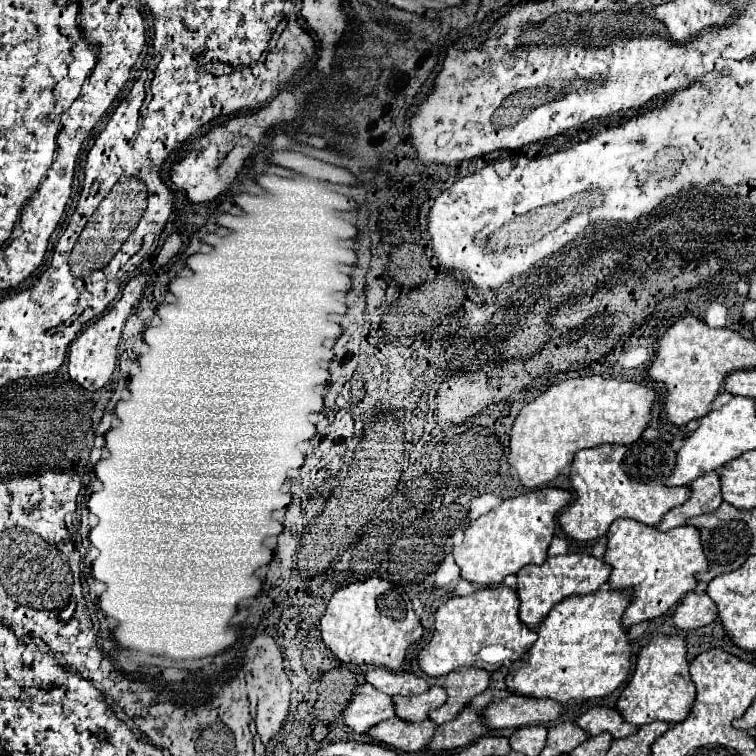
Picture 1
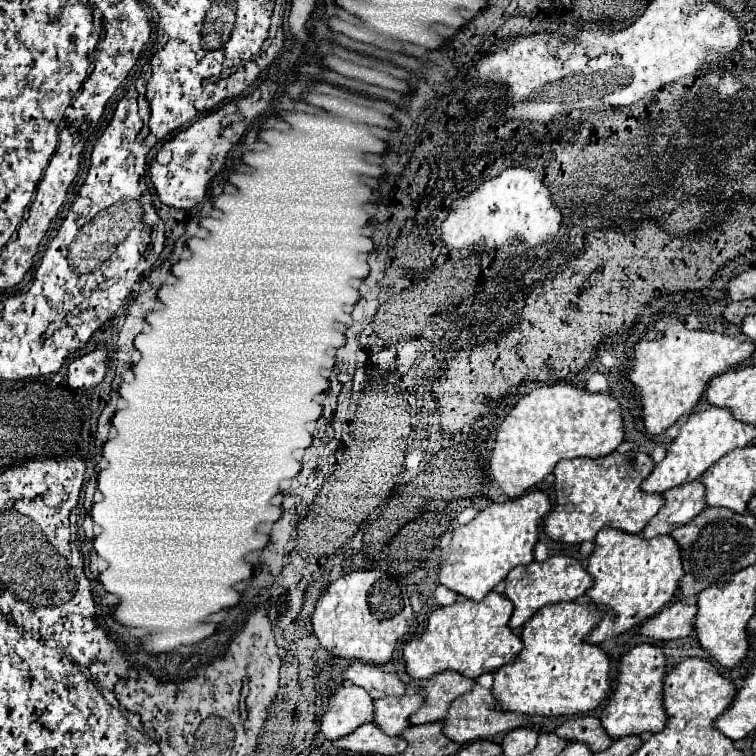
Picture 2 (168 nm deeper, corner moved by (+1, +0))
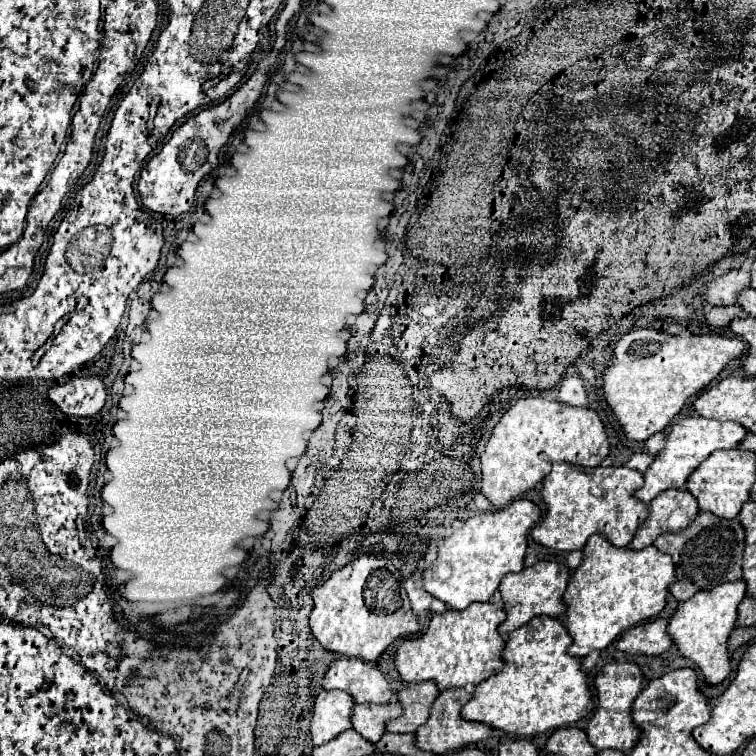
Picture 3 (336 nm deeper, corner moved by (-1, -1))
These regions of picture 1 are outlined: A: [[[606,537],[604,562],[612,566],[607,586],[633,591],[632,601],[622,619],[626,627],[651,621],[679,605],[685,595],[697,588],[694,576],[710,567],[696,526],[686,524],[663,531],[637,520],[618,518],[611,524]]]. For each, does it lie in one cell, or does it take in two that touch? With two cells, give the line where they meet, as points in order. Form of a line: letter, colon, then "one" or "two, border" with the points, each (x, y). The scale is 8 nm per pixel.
A: one

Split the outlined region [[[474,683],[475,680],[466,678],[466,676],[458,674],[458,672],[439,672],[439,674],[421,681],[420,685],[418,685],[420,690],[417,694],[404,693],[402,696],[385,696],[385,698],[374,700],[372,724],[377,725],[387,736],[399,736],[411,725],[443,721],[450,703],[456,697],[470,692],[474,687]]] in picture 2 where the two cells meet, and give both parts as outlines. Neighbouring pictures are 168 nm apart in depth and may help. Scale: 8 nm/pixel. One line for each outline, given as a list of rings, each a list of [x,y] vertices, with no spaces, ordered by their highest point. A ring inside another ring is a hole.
[[[439,672],[420,682],[419,693],[424,698],[421,708],[409,716],[410,725],[443,721],[450,703],[456,697],[470,692],[475,680],[458,672]]]
[[[420,693],[402,696],[385,696],[373,701],[372,724],[382,729],[387,736],[399,736],[410,727],[409,716],[421,708],[424,698]]]

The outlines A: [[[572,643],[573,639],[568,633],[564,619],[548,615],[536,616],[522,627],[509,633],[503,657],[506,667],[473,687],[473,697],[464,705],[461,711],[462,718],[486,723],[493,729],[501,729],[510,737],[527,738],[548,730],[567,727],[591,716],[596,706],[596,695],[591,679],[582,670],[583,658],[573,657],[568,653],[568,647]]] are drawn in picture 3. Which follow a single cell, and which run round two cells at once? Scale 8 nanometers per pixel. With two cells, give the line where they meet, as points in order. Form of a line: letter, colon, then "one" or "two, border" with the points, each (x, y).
A: one

